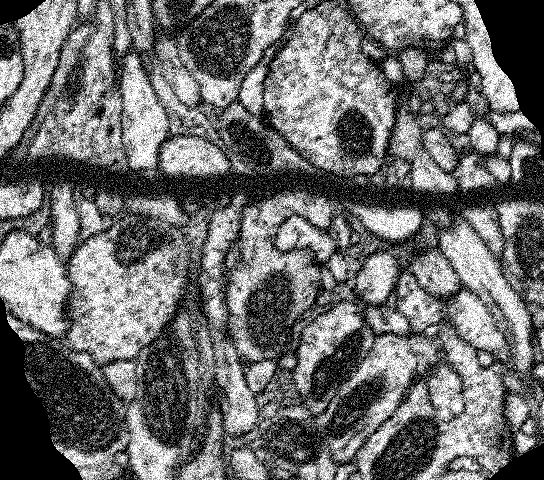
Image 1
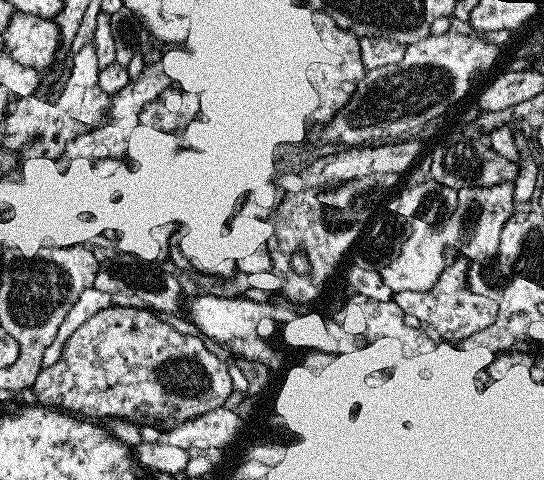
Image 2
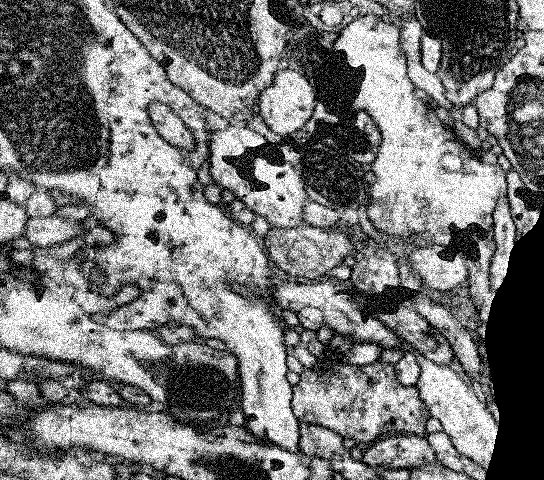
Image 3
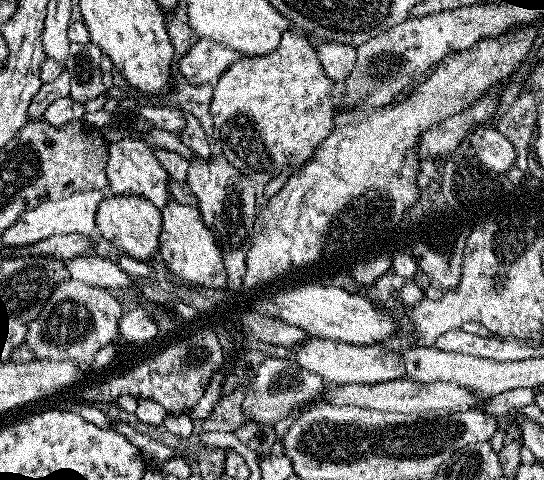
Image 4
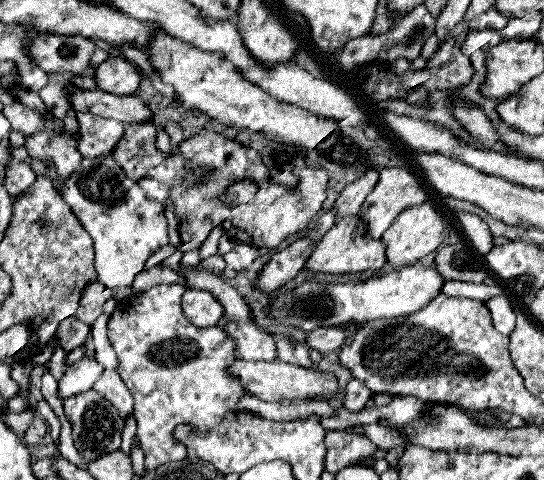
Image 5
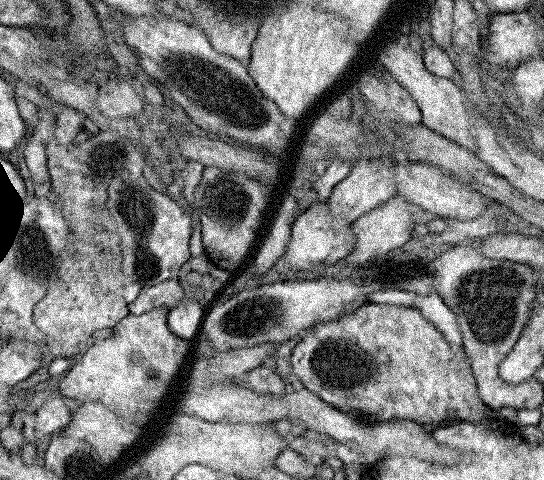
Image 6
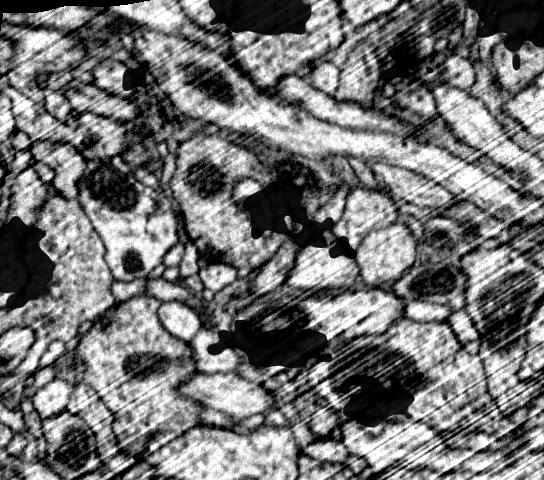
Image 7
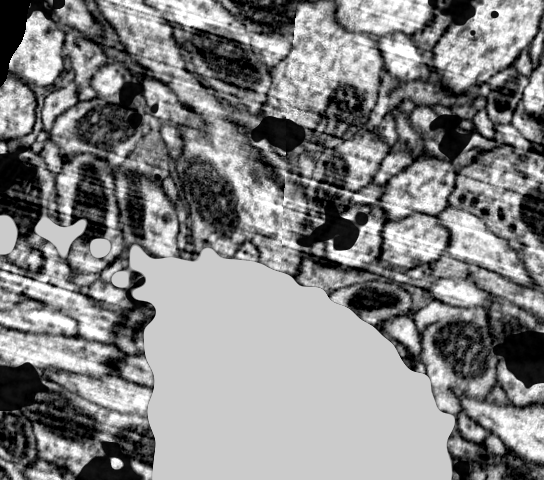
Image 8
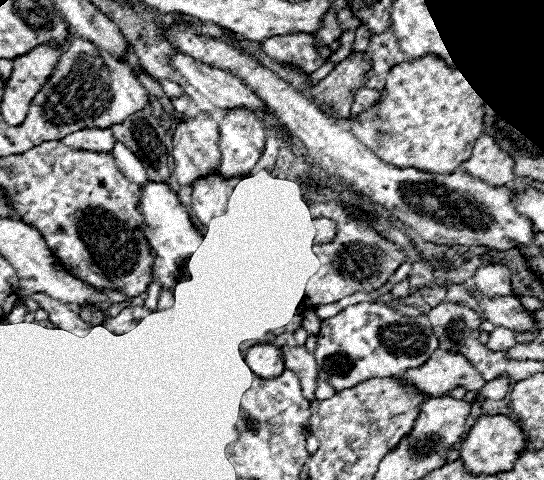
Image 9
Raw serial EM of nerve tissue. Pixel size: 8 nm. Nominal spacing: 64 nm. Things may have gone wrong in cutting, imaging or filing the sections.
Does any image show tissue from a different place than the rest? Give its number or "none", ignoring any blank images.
3

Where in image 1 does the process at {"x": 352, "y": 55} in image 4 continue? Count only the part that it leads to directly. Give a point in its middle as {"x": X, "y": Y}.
{"x": 120, "y": 374}

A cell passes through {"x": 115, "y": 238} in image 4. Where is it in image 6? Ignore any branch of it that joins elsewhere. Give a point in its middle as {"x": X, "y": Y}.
{"x": 387, "y": 229}

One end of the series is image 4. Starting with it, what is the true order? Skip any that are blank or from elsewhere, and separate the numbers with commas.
4, 8, 1, 2, 6, 9, 7, 5

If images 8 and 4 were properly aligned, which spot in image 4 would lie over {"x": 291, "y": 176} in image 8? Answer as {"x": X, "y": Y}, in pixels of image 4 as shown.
{"x": 274, "y": 209}

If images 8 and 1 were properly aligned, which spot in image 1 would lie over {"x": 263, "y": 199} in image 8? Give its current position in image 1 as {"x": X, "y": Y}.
{"x": 238, "y": 265}

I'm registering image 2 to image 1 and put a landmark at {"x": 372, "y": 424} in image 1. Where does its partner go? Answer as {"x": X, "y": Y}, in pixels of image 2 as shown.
{"x": 490, "y": 250}

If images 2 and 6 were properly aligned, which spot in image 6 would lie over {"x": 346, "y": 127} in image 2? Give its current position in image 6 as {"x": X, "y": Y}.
{"x": 259, "y": 127}

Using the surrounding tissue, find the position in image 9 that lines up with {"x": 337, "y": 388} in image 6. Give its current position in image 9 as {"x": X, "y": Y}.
{"x": 97, "y": 267}

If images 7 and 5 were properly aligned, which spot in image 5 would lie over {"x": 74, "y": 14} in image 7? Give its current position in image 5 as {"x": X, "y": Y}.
{"x": 68, "y": 16}

